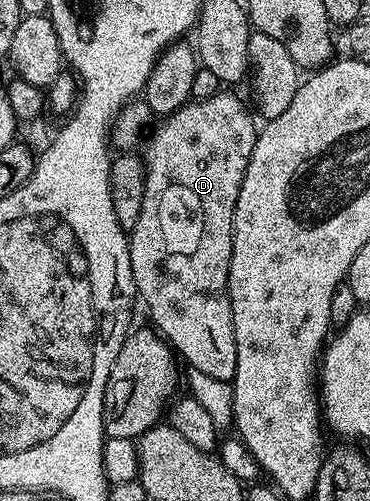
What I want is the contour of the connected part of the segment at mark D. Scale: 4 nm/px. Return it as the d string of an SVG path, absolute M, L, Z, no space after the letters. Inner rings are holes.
M219 90L212 98L191 99L165 117L162 125L147 138L146 149L140 152L146 165L144 202L128 239L134 287L154 319L153 327L183 361L186 359L191 364L193 371L208 374L208 378L233 381L236 338L226 283L232 258L236 198L260 128L250 117L251 109L246 109L230 92L233 91Z

